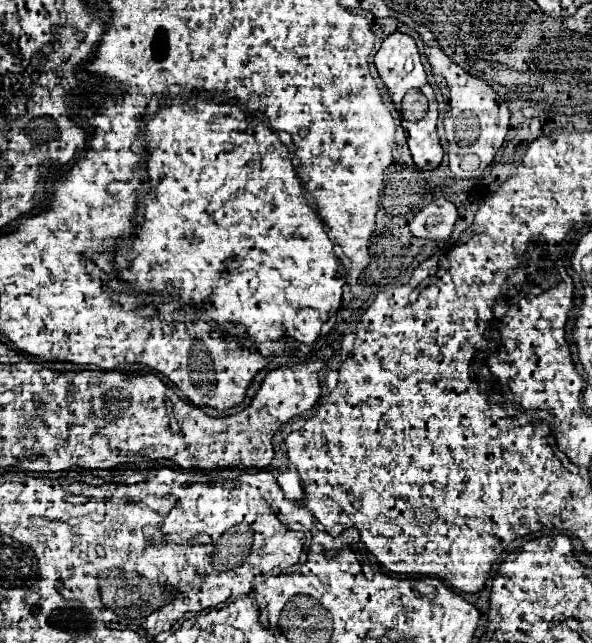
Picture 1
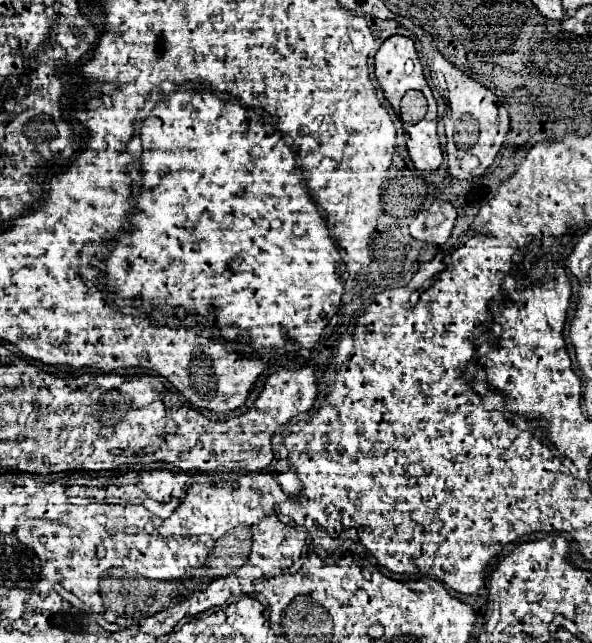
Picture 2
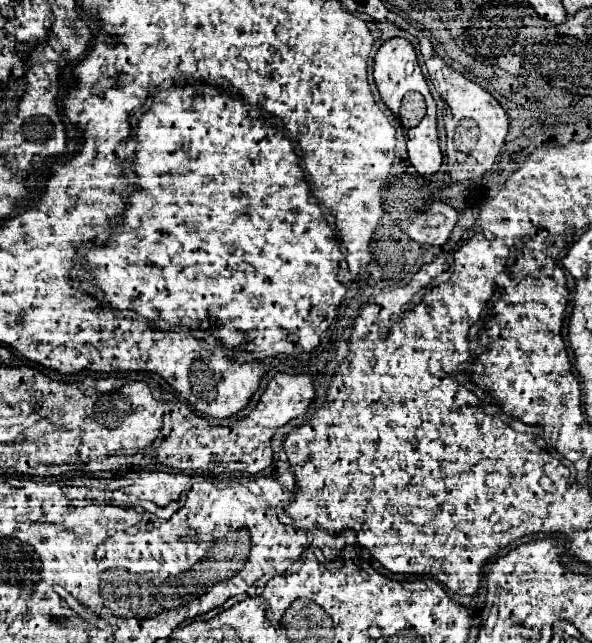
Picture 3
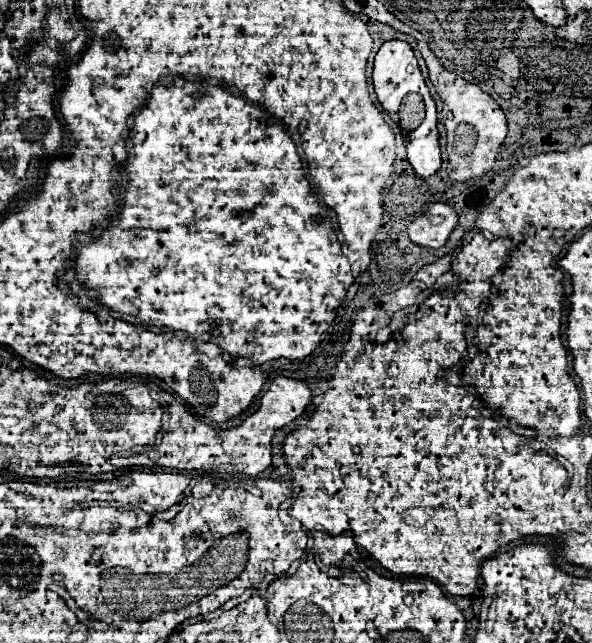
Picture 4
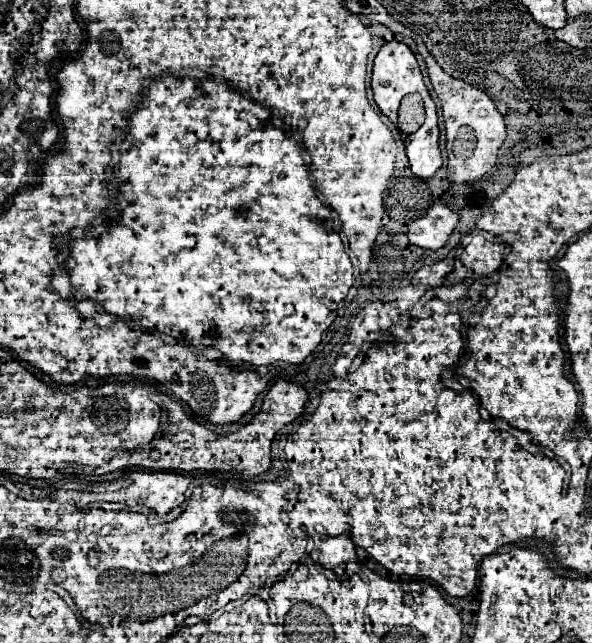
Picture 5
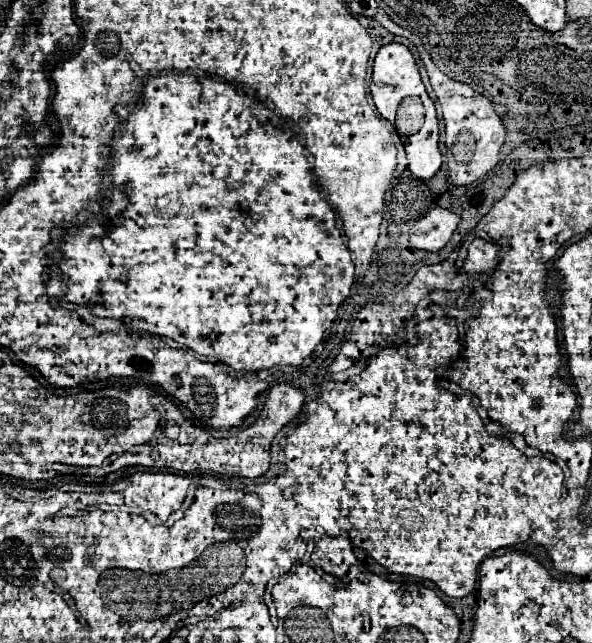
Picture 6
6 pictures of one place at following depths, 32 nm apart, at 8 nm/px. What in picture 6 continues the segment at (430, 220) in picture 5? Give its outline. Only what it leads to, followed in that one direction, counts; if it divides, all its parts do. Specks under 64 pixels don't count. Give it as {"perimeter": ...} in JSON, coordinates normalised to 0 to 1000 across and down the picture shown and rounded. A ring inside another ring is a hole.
{"perimeter":[[[736,320],[716,339],[703,342],[693,355],[693,379],[706,389],[740,392],[750,386],[774,351],[774,333]]]}

